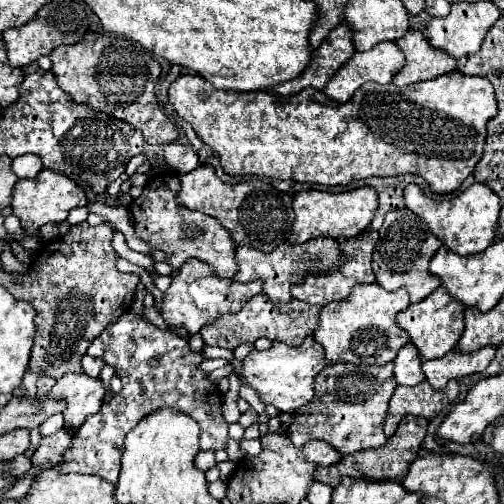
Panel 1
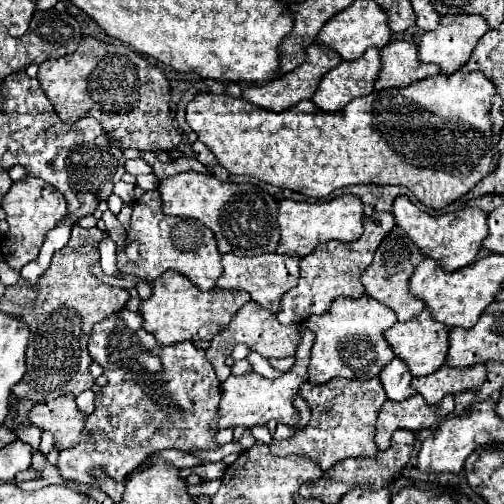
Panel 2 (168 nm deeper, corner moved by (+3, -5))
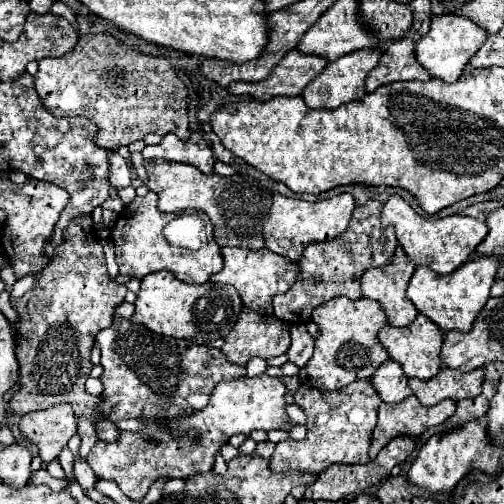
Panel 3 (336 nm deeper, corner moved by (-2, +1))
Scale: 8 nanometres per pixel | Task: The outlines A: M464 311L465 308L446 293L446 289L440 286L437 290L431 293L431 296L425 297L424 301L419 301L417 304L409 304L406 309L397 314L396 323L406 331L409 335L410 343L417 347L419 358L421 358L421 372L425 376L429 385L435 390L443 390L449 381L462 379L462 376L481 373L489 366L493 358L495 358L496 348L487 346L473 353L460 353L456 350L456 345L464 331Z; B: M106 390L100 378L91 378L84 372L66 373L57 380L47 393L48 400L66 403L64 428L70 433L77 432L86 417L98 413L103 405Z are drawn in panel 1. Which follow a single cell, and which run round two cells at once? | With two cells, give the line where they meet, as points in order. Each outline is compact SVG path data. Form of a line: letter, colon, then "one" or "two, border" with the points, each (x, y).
A: two, border (455, 349), (449, 350), (438, 358), (430, 358), (422, 362)
B: one

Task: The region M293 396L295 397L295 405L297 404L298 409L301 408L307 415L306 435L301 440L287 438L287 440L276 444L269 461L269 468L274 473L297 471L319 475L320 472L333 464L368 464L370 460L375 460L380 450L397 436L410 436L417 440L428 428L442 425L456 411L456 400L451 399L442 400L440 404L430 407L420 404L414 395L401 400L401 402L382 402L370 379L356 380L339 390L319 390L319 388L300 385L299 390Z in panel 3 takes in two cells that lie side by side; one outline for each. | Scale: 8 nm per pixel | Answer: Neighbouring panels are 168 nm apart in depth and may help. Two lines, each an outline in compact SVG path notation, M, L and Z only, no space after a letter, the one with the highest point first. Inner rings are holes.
M370 379L356 380L339 390L319 390L300 385L293 396L295 405L307 415L306 435L301 440L287 438L276 444L269 461L271 471L319 475L333 464L368 464L371 433L377 424L378 409L382 404Z
M414 395L401 400L401 402L382 402L378 409L377 424L371 433L371 445L368 452L369 459L375 460L380 450L387 446L388 442L397 438L397 436L410 436L417 440L428 428L442 425L450 416L455 414L455 406L456 400L445 399L435 406L425 407L419 403L418 398Z

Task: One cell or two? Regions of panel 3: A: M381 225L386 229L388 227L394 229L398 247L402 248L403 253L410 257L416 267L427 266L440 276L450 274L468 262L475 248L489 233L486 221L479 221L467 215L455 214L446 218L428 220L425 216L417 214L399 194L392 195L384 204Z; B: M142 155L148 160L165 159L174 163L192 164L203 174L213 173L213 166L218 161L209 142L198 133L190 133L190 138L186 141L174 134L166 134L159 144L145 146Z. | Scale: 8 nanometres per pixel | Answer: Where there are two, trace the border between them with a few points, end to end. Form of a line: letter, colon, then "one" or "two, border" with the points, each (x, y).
A: one
B: one

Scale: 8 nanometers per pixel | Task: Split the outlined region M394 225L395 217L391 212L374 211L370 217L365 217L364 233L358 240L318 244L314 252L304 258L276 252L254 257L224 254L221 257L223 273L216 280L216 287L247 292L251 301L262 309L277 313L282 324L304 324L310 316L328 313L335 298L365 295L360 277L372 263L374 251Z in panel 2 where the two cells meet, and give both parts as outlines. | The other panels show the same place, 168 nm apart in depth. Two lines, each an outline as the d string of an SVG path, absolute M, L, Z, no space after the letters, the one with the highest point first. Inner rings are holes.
M374 211L370 217L365 217L364 233L358 240L350 242L330 241L318 244L312 254L301 258L298 285L288 290L282 297L277 312L279 322L285 325L301 325L310 316L328 313L335 298L364 296L365 289L363 289L360 277L372 263L374 251L394 225L395 217L391 212Z
M273 252L254 257L243 257L227 253L221 257L221 261L223 273L216 280L216 287L247 292L250 294L251 301L272 313L279 311L284 294L298 285L301 261L301 257L298 255Z

